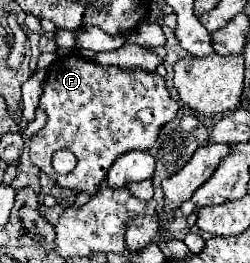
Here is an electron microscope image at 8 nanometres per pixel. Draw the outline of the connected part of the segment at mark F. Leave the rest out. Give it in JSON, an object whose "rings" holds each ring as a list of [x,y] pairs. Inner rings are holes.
{"rings":[[[79,55],[59,57],[49,65],[39,105],[45,109],[49,123],[33,135],[29,147],[31,161],[59,187],[87,195],[101,189],[107,171],[117,157],[135,149],[151,149],[161,127],[169,123],[179,109],[161,75],[149,71],[125,71]],[[59,149],[69,149],[77,157],[75,169],[67,175],[55,173],[51,165],[51,157]]]}

